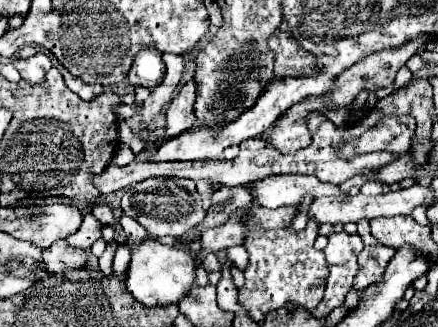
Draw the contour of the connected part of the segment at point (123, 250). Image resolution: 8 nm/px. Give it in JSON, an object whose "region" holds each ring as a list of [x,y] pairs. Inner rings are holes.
{"region":[[[119,245],[112,264],[113,272],[116,276],[121,277],[127,270],[131,258],[130,248],[127,245]]]}

